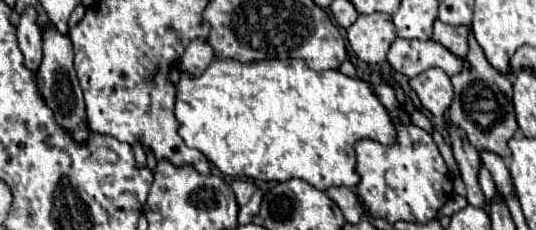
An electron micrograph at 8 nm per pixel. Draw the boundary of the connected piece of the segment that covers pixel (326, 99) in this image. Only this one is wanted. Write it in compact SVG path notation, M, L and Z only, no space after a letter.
M213 59L199 77L181 73L175 97L175 117L183 141L189 147L199 149L223 175L259 181L303 179L321 191L335 185L357 185L353 155L353 143L357 139L377 139L379 143L393 143L395 139L391 117L369 83L351 79L341 71L313 71L303 59L251 63Z

